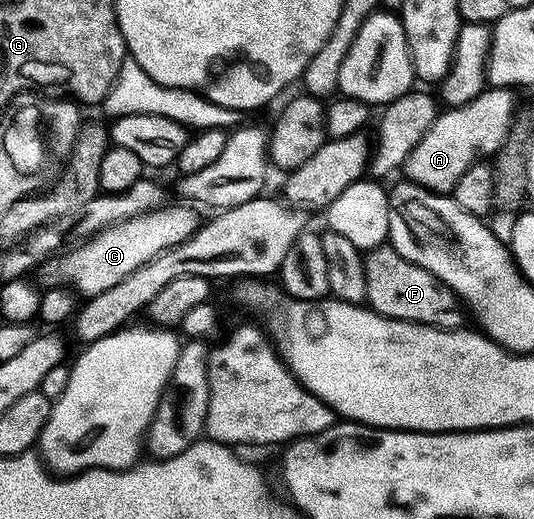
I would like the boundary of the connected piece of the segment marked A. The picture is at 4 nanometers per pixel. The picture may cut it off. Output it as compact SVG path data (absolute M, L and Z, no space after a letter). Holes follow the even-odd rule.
M489 88L478 99L474 99L461 109L449 108L441 112L430 127L430 131L414 147L414 151L404 164L402 173L413 185L420 185L431 193L441 195L455 194L458 179L470 171L470 167L495 158L507 143L511 129L518 118L516 97L511 88ZM489 157L489 158L488 158Z

